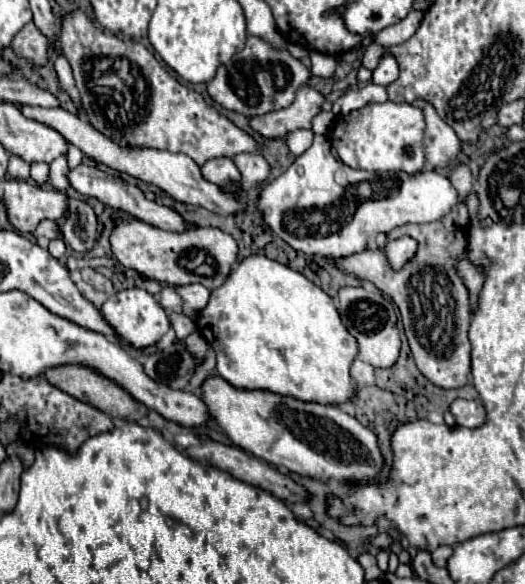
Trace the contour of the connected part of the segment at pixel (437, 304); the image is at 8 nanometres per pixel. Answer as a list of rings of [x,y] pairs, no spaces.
[[[457,163],[451,167],[449,181],[457,185],[457,193],[461,203],[457,203],[451,213],[447,213],[443,219],[427,225],[401,225],[393,229],[387,237],[399,239],[399,237],[413,237],[419,247],[417,253],[399,269],[395,271],[381,247],[367,247],[361,253],[329,259],[331,265],[339,267],[347,275],[355,275],[359,279],[371,281],[377,289],[387,293],[395,305],[401,311],[405,335],[409,339],[409,347],[413,351],[413,359],[419,367],[419,371],[433,383],[443,389],[461,387],[467,383],[467,375],[471,371],[471,359],[469,359],[469,319],[471,319],[471,303],[469,303],[469,291],[463,283],[463,277],[457,271],[457,263],[465,259],[467,251],[467,231],[469,231],[469,211],[463,199],[467,199],[473,193],[473,175],[471,169],[465,163]]]

